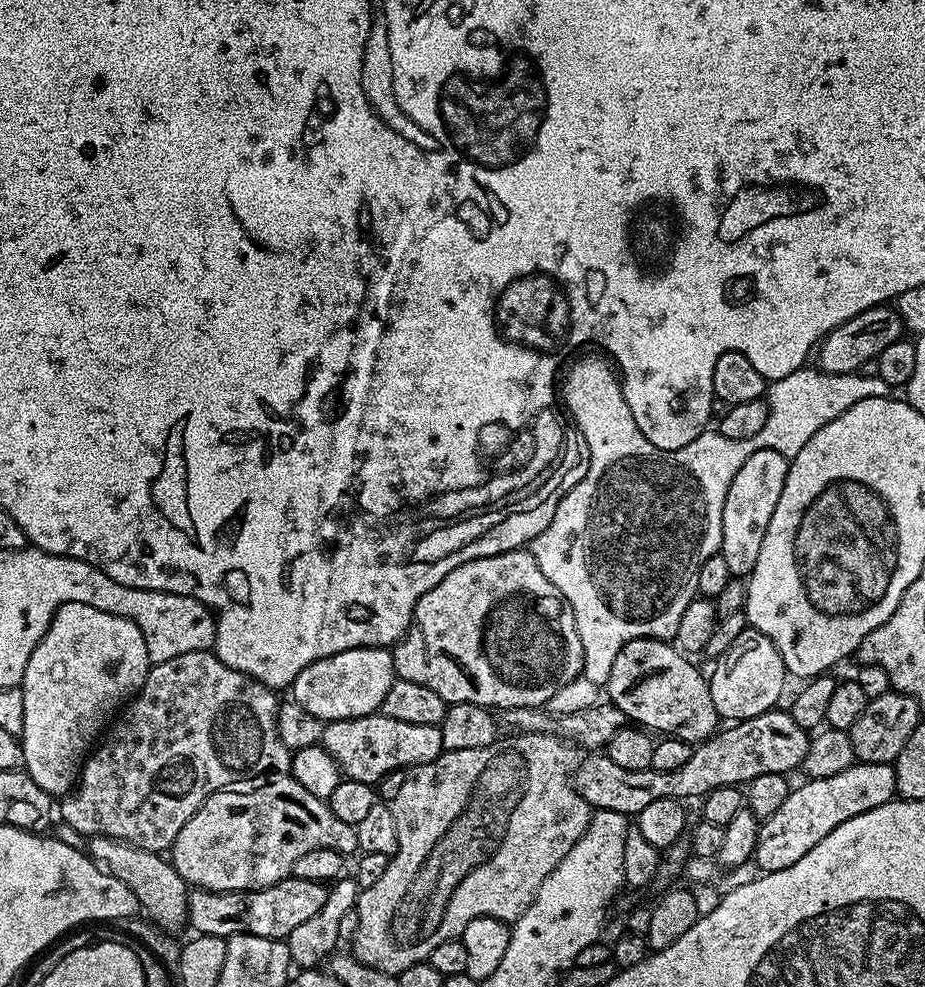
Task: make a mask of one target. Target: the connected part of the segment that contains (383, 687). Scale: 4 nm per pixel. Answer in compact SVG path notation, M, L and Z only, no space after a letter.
M351 648L322 658L294 678L291 699L322 721L362 718L379 713L386 690L398 679L392 652L386 648Z

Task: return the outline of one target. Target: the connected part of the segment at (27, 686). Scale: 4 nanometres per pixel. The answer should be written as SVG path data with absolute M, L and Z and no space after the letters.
M82 602L64 604L56 611L46 634L38 646L34 646L30 662L26 662L26 674L19 686L26 713L26 726L20 735L24 751L23 771L28 772L48 796L63 798L77 787L84 761L101 739L109 721L140 691L148 677L149 667L146 638L142 638L142 630L138 630L134 622L118 614L106 614L106 610Z

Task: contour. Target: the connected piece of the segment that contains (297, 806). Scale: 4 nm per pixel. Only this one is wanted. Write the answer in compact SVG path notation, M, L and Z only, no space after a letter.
M289 774L269 779L267 782L253 787L251 790L215 792L210 798L206 798L206 802L202 802L202 806L190 818L190 822L186 822L186 826L182 826L182 830L178 830L178 838L174 838L170 849L170 859L174 870L178 870L181 878L193 889L201 892L257 892L260 888L269 888L280 880L289 879L292 876L294 862L298 862L298 858L302 858L302 854L310 854L310 850L318 850L319 848L329 848L341 854L349 854L348 852L355 853L357 851L355 827L342 822L342 818L334 818L334 814L328 809L327 803L323 799L310 794L309 790L306 790L306 787L300 785Z

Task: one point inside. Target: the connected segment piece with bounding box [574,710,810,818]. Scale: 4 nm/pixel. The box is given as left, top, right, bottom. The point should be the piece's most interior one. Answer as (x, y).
(772, 743)

